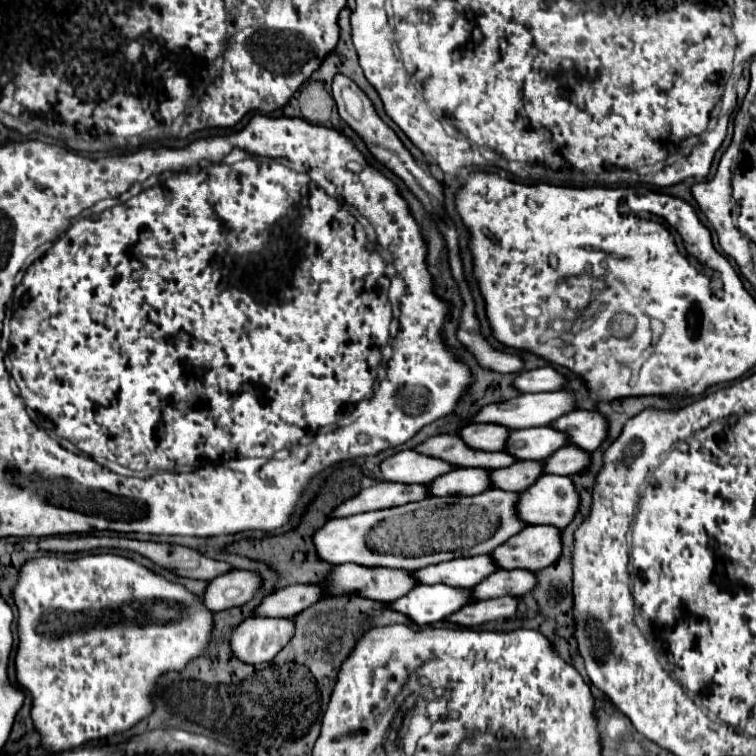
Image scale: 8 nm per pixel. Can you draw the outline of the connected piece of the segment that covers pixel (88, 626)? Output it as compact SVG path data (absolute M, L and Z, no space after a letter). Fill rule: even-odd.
M112 553L80 555L78 559L64 559L64 557L58 557L58 555L44 555L40 559L32 559L20 569L18 585L14 589L14 599L16 599L16 605L18 605L18 613L20 613L18 615L20 645L18 645L18 653L16 653L16 679L18 679L20 687L24 687L32 693L34 727L42 735L42 745L46 749L52 749L52 751L68 751L68 749L84 745L86 741L114 735L118 731L130 729L134 723L138 723L138 719L144 719L146 715L150 715L152 681L166 671L184 669L186 663L190 659L194 659L194 655L200 655L204 651L208 633L212 629L212 613L206 611L206 607L202 607L202 601L198 597L188 593L178 583L168 583L166 579L148 571L146 567L138 565L136 561L120 557L120 555L112 555ZM102 631L110 631L110 641L108 639L102 641Z

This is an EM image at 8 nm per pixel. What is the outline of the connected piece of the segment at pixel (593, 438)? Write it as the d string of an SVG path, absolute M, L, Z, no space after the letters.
M570 411L568 415L552 421L550 427L566 433L568 445L574 445L586 453L598 449L606 437L606 423L602 423L602 415L594 411Z

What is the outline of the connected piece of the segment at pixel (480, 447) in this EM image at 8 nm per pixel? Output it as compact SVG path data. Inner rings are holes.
M472 423L458 431L460 439L470 449L476 449L476 451L502 451L508 433L510 431L506 427L492 425L492 423L482 423L482 425Z

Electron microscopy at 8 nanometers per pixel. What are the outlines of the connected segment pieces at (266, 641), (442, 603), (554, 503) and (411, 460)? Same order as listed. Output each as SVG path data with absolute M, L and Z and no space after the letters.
M244 619L230 637L230 651L242 663L266 663L290 641L294 623L290 619Z
M416 585L400 599L388 603L388 607L392 611L404 613L416 625L430 625L446 619L468 603L468 589L454 589L446 585Z
M542 475L518 495L516 513L528 525L552 525L564 529L578 511L578 491L568 477Z
M400 451L380 463L380 469L374 479L404 485L408 483L428 485L432 479L444 475L446 471L452 471L452 467L448 463L442 463L440 459L430 459L414 451Z

